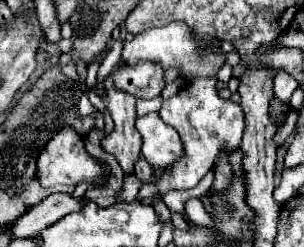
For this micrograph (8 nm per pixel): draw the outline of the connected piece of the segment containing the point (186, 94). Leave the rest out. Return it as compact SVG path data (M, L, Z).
M172 22L168 26L152 28L148 32L142 32L134 36L132 42L124 42L122 58L128 64L136 64L140 58L148 58L152 62L160 62L164 68L178 66L182 72L180 76L186 80L186 86L178 90L172 98L164 100L160 118L172 126L183 141L184 158L176 162L172 170L160 176L158 184L142 186L142 190L136 194L136 201L148 200L156 194L166 194L170 190L190 190L194 188L212 168L216 156L220 154L222 146L228 146L230 152L238 150L240 138L244 134L244 112L240 110L240 104L234 104L230 100L222 100L216 90L216 72L224 66L224 54L214 52L206 56L198 56L198 50L202 50L206 44L192 38L188 32L188 26L182 22Z

